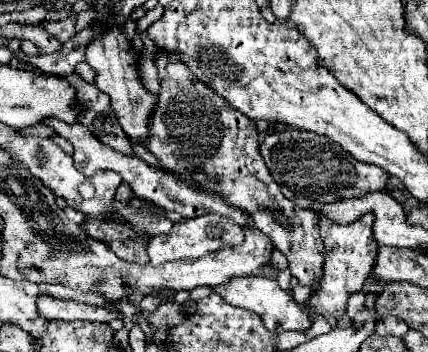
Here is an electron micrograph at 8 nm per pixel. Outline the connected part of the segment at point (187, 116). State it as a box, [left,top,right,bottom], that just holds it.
[142,48,324,288]

